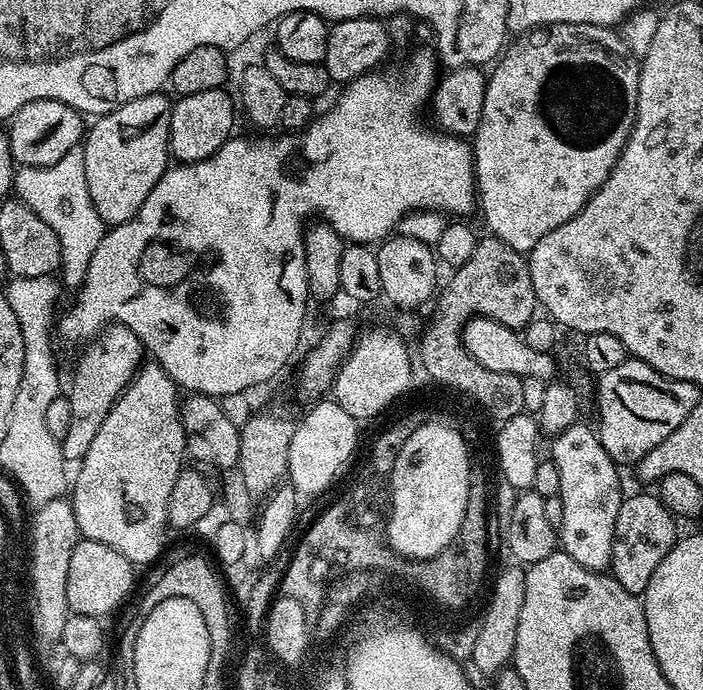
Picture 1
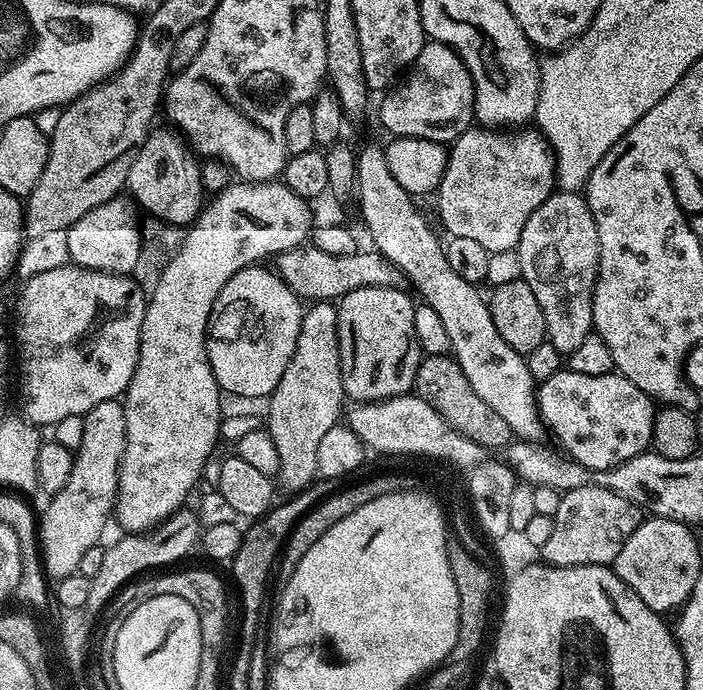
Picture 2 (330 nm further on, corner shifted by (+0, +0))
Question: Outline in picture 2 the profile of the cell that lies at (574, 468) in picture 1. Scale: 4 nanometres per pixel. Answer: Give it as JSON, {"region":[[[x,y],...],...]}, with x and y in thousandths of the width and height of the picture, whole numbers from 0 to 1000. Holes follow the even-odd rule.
{"region":[[[523,209],[518,216],[506,220],[506,270],[505,283],[512,283],[512,313],[518,317],[518,330],[529,346],[528,358],[541,365],[575,399],[576,407],[586,412],[585,422],[602,439],[609,441],[629,461],[629,474],[634,478],[634,490],[640,490],[640,510],[657,536],[663,542],[663,552],[680,571],[687,583],[696,588],[703,600],[708,600],[725,617],[730,633],[734,638],[751,638],[755,641],[772,639],[777,632],[774,613],[768,610],[768,597],[762,591],[764,552],[758,551],[751,535],[750,520],[734,512],[714,493],[714,487],[704,477],[703,464],[698,461],[696,436],[683,430],[684,419],[679,413],[663,409],[663,403],[651,403],[640,380],[634,380],[632,354],[624,349],[602,310],[592,303],[593,291],[560,259],[555,252],[555,241],[549,235],[549,223],[542,210]]]}

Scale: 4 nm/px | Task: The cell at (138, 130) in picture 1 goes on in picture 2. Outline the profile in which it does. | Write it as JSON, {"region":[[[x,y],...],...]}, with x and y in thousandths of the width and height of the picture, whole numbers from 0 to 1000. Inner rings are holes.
{"region":[[[175,288],[152,290],[145,299],[128,304],[128,310],[117,310],[117,316],[97,330],[97,375],[110,388],[155,394],[164,400],[188,400],[192,396],[199,383],[199,339],[188,314],[189,297]]]}

